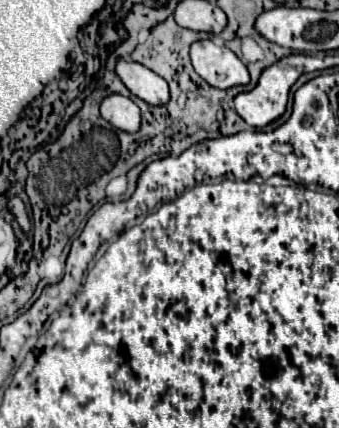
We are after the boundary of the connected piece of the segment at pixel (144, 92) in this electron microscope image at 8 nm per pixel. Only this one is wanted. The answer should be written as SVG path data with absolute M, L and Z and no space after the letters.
M117 58L115 72L121 78L121 82L129 88L131 94L145 100L147 104L163 104L169 98L167 82L157 76L147 66L133 62L129 58Z

